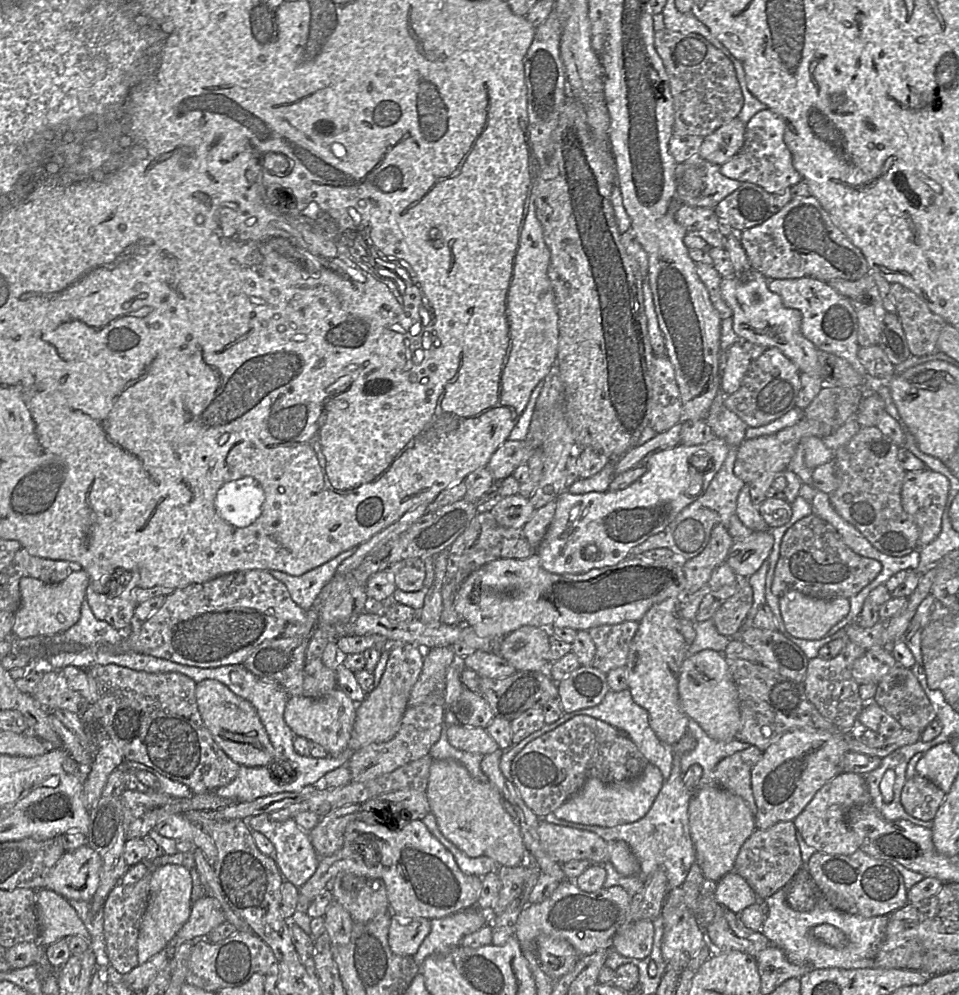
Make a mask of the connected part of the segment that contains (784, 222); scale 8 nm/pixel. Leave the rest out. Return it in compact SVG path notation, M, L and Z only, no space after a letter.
M811 194L793 198L763 223L738 234L751 269L768 280L811 277L823 282L855 281L869 273L862 251L833 223Z

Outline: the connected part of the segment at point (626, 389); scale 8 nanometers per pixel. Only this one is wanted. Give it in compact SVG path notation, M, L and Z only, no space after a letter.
M566 95L557 125L548 142L545 158L543 161L533 161L534 174L536 176L533 187L533 203L536 216L543 228L545 242L551 254L548 277L555 293L558 310L558 352L556 367L559 370L564 386L565 417L574 435L576 451L579 448L587 447L605 455L610 460L616 460L637 445L643 430L648 427L653 411L652 369L654 369L656 359L660 358L660 352L664 352L662 344L665 338L658 326L653 296L649 285L648 255L632 234L632 228L625 233L621 233L618 228L624 207L617 184L615 159L612 153L609 129L610 121L606 130L592 128L587 121L583 105L573 97Z

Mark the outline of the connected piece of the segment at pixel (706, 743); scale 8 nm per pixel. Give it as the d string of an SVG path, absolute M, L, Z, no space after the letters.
M693 719L689 720L688 733L695 739L695 747L680 759L682 779L692 765L699 765L703 769L704 780L710 782L714 768L722 759L751 746L735 739L731 741L712 739Z

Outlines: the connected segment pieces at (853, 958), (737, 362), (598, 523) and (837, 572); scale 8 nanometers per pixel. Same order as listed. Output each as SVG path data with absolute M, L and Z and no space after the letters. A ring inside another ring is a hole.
M785 887L766 900L759 900L767 910L766 918L760 929L771 945L781 949L786 958L796 965L809 965L813 969L873 968L875 956L884 939L889 915L863 917L833 909L828 902L818 895L815 906L808 911L797 912L791 909L786 900ZM829 924L842 931L846 936L843 948L834 948L815 938L811 930L818 925Z
M740 342L723 350L720 389L724 396L729 396L739 389L751 361Z
M714 437L709 442L694 446L686 446L678 444L672 449L659 451L653 453L645 460L647 467L646 472L634 483L627 488L618 491L606 491L606 492L590 492L586 494L571 494L564 491L557 498L557 508L554 517L545 533L545 536L538 548L538 555L543 569L552 574L565 575L565 574L583 574L587 573L592 569L600 569L603 567L614 566L619 562L627 559L630 551L646 541L649 537L662 532L674 519L675 517L689 504L698 499L707 489L709 483L720 470L725 458L730 450L730 446L722 439Z
M811 514L797 521L784 534L771 592L778 597L797 591L814 598L849 599L870 584L881 570L879 561L855 553L833 525Z

